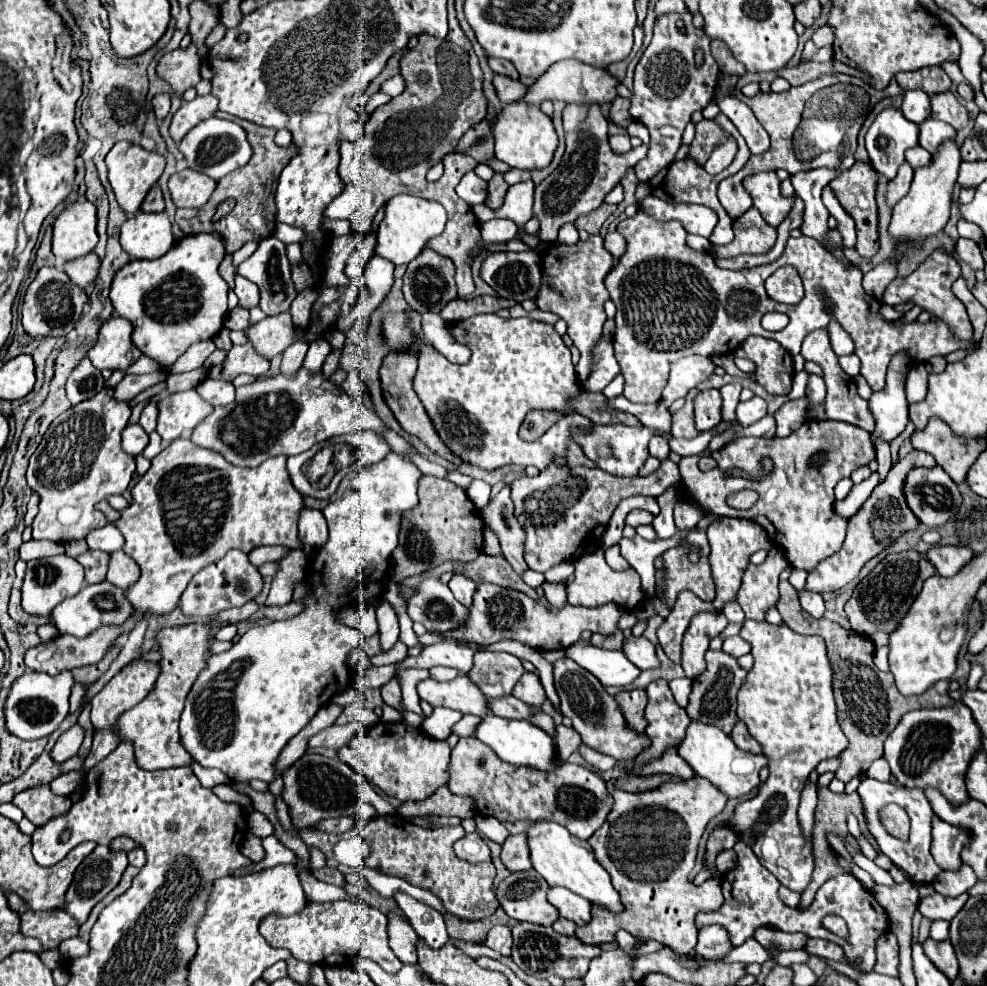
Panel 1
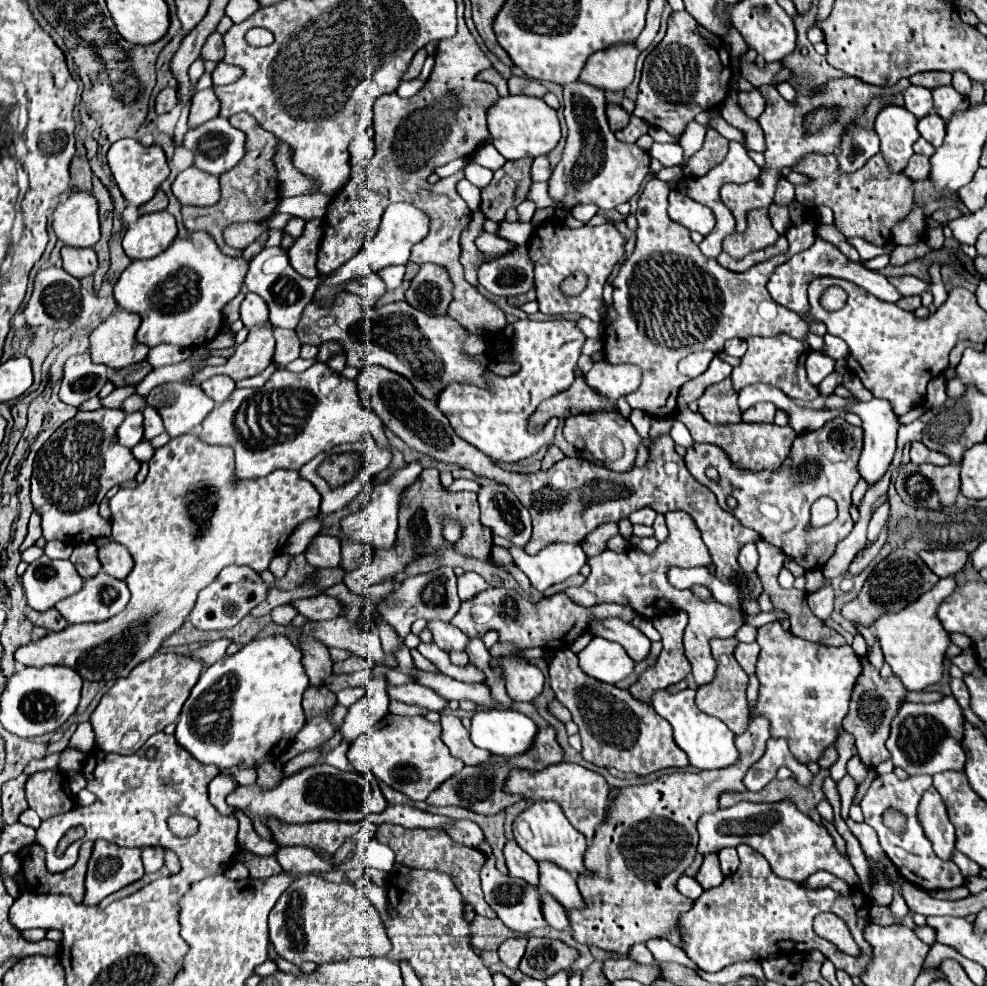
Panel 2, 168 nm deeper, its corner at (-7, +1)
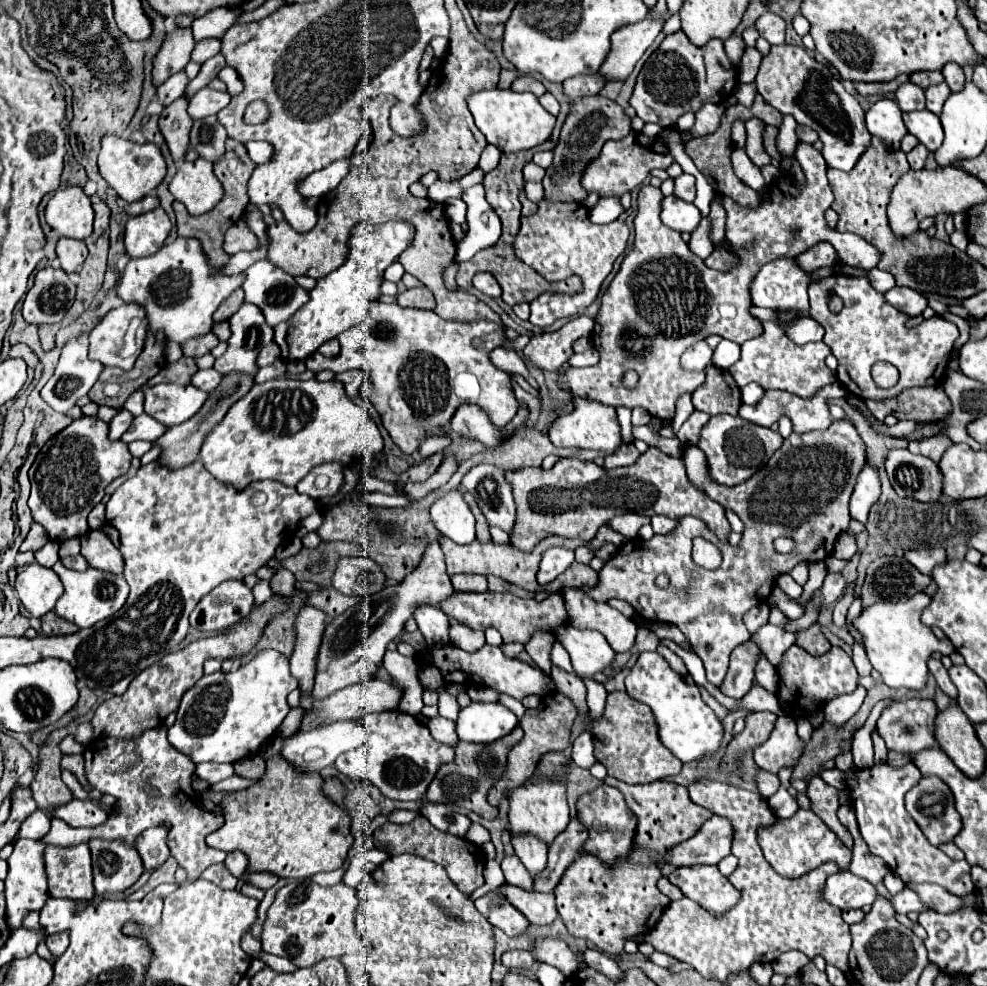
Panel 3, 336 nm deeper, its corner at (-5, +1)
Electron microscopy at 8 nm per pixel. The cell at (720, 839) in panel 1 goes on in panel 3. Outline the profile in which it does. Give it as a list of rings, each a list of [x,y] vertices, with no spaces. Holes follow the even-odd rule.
[[[688,866],[672,872],[670,882],[688,898],[702,904],[710,914],[722,916],[730,906],[738,904],[738,890],[720,874],[718,866]]]

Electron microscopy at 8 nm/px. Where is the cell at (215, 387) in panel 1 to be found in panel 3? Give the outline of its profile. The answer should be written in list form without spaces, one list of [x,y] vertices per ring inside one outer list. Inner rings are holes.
[[[214,368],[210,370],[198,370],[194,376],[192,376],[192,384],[204,392],[210,392],[210,390],[216,390],[216,386],[222,382],[222,374],[218,374]]]

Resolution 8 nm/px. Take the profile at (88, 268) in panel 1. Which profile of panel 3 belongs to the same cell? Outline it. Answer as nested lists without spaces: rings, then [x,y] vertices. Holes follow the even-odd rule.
[[[60,238],[58,246],[56,246],[56,254],[60,260],[60,268],[66,274],[78,272],[78,268],[82,266],[82,262],[86,260],[86,244],[82,240],[70,240],[70,238]]]

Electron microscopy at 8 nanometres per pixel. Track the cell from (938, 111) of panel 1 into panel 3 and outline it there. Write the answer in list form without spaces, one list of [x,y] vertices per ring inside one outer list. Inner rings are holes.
[[[944,82],[936,84],[936,86],[930,86],[926,90],[926,108],[934,114],[940,114],[948,96],[950,96],[950,88]]]

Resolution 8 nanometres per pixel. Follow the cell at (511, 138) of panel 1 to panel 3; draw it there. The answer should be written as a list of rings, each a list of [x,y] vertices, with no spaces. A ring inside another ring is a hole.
[[[482,90],[478,94],[472,94],[468,98],[468,108],[474,116],[476,126],[486,136],[488,144],[494,144],[502,152],[518,152],[518,150],[530,150],[538,144],[544,144],[552,130],[556,118],[542,108],[538,98],[530,92],[512,92],[512,90]]]

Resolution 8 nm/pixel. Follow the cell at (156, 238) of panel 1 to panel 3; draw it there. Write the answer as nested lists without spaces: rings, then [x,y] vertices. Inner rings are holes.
[[[162,208],[130,218],[126,222],[126,232],[124,232],[126,254],[130,258],[152,256],[154,252],[160,250],[160,246],[168,238],[170,228],[172,228],[170,218]]]

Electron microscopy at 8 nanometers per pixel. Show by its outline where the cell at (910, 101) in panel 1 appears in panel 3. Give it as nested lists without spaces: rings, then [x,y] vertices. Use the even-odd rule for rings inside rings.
[[[906,82],[896,90],[896,102],[902,108],[902,112],[914,112],[926,108],[924,90],[912,82]]]

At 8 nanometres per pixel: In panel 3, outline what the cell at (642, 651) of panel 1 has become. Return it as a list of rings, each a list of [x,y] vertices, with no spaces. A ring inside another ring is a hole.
[[[564,588],[570,626],[578,630],[596,630],[606,636],[616,652],[628,652],[634,646],[638,626],[604,602],[594,602],[578,588]]]

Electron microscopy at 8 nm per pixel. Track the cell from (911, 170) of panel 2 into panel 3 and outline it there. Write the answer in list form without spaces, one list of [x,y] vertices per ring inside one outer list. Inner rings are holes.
[[[918,144],[912,152],[908,152],[910,168],[912,168],[912,170],[922,170],[922,168],[924,168],[924,162],[926,162],[926,156],[928,156],[926,146],[924,146],[924,144]]]

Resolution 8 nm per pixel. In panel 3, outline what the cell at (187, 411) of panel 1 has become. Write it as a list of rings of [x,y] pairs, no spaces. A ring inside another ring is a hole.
[[[156,384],[146,388],[146,414],[164,426],[176,426],[190,420],[206,402],[206,392],[196,386]]]

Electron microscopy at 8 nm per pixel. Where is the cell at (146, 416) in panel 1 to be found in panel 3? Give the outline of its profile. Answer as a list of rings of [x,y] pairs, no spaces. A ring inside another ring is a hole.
[[[146,412],[136,416],[130,430],[120,438],[122,442],[130,444],[134,440],[148,440],[148,442],[156,442],[162,434],[166,432],[166,428],[160,422],[154,422],[154,418],[150,418]]]

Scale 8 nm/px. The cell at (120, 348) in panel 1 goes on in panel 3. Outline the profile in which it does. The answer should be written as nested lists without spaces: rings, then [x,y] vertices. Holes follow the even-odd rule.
[[[122,304],[110,310],[90,332],[90,360],[98,360],[104,366],[116,366],[122,370],[130,370],[136,362],[134,356],[122,358],[124,334],[130,320],[138,316],[144,318],[144,310],[138,304]]]

